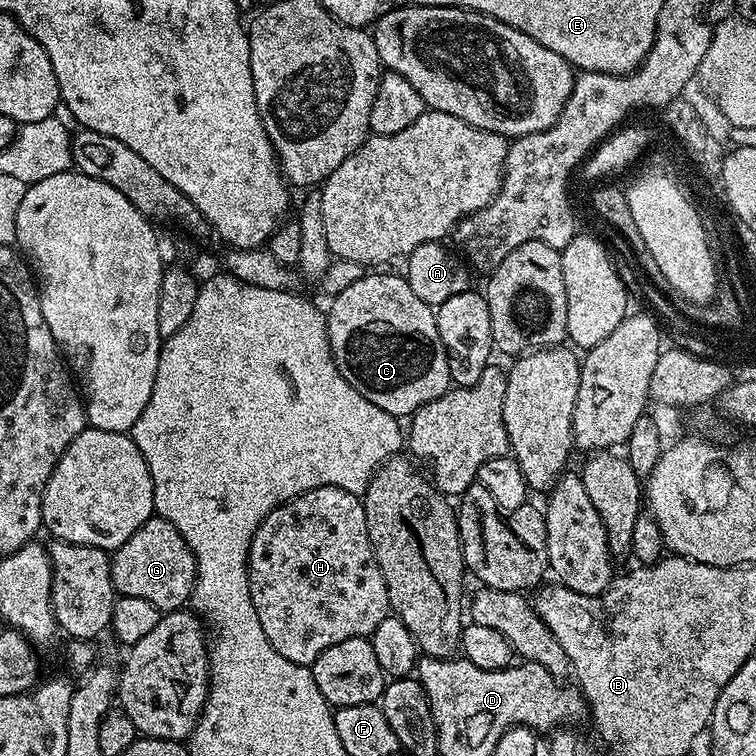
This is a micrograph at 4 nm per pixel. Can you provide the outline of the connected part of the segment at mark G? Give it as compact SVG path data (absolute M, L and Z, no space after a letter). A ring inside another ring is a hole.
M155 514L151 516L142 527L134 530L134 534L130 534L130 538L126 538L126 542L122 542L122 546L114 549L110 559L112 585L116 587L119 595L146 598L146 602L151 602L161 614L181 611L191 601L192 591L196 585L196 559L190 546L186 546L186 538L182 538L182 534L174 530L174 526L166 522L166 518Z

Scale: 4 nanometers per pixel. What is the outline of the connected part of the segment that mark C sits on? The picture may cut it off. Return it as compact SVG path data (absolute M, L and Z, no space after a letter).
M372 270L369 276L362 274L331 297L332 305L326 308L328 341L342 378L346 378L362 398L370 398L370 402L386 410L386 414L408 418L426 402L434 402L446 394L452 384L452 375L438 334L434 308L414 294L403 275L395 276L388 271L392 270Z

